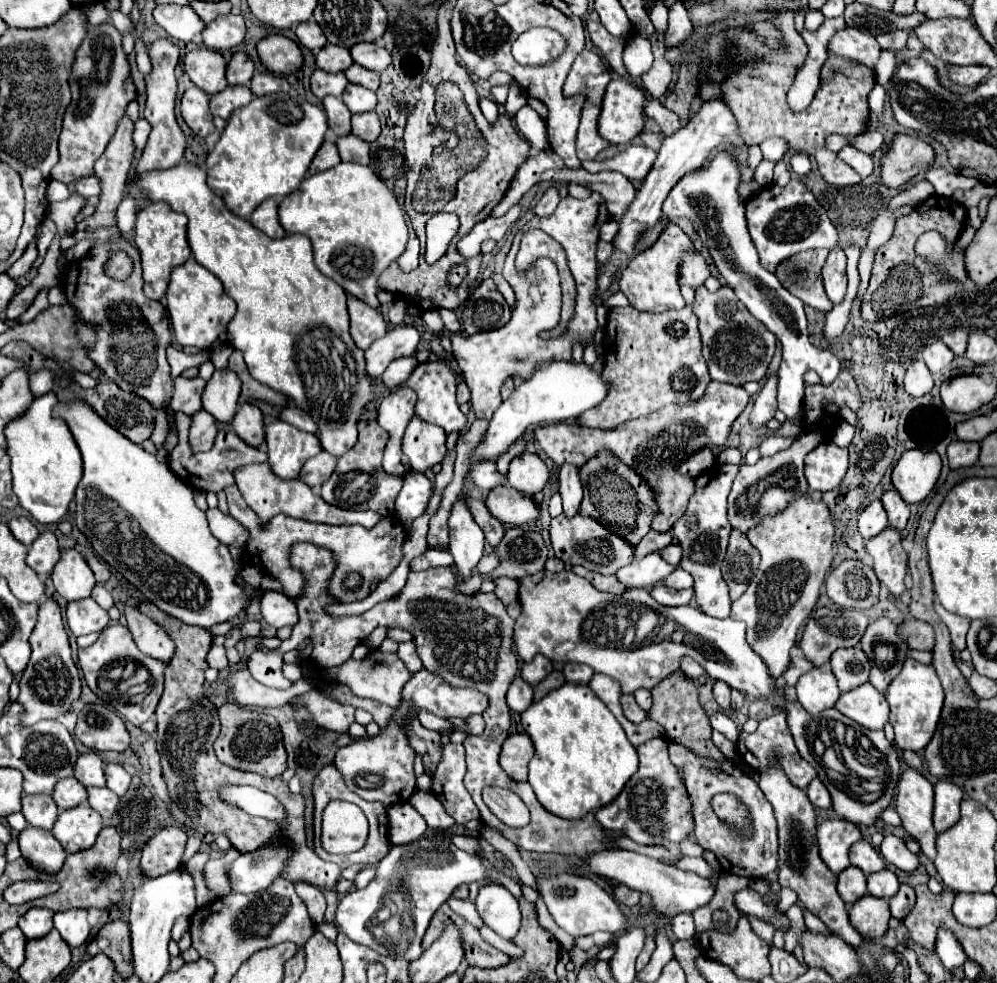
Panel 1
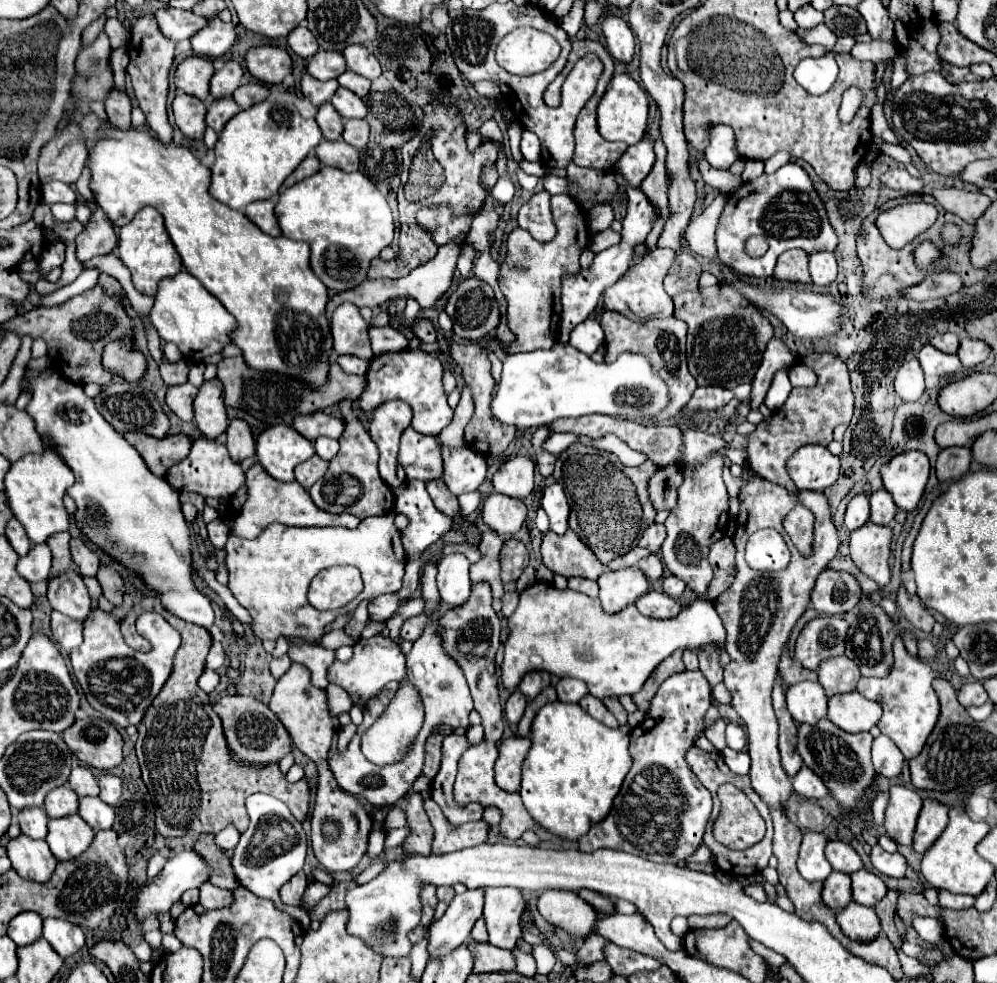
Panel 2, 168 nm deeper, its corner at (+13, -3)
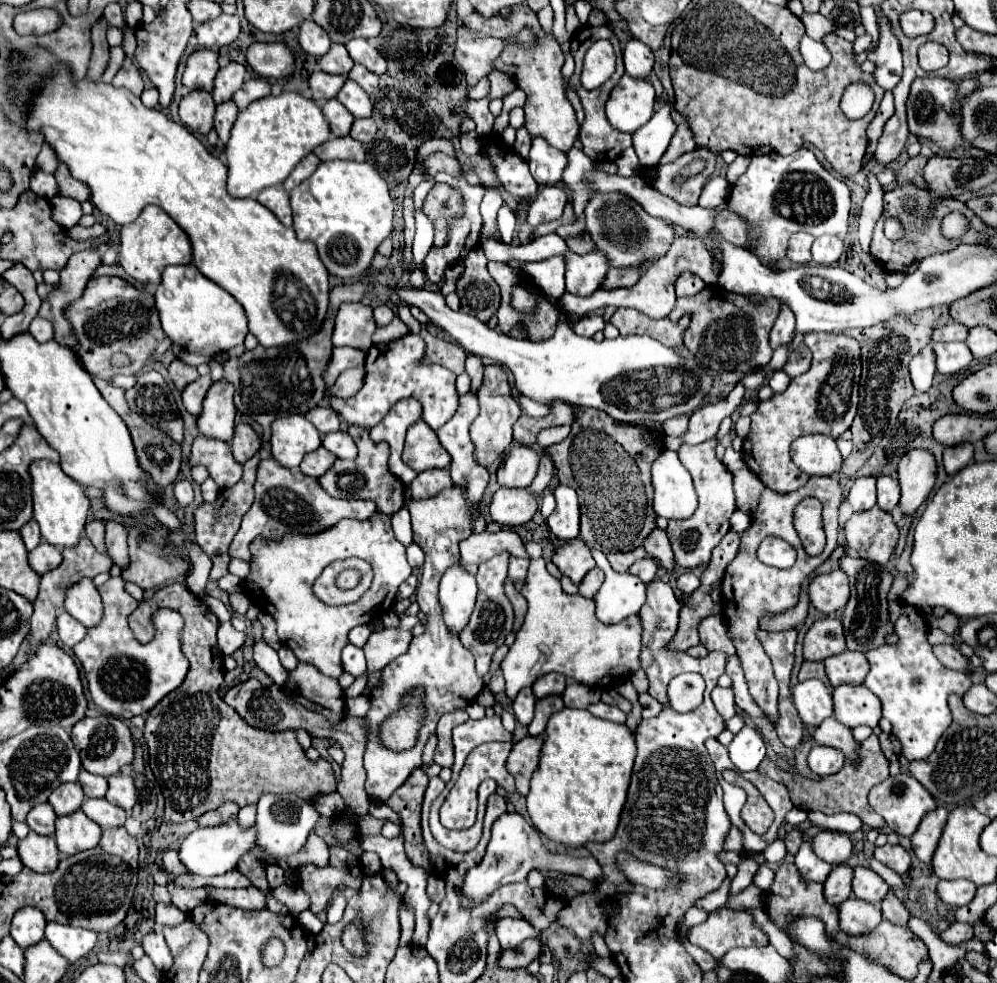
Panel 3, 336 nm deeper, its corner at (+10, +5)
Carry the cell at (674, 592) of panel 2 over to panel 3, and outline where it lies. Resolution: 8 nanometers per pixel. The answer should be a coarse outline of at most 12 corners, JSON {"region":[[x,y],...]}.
{"region":[[681,573],[677,587],[681,593],[693,593],[701,579],[693,573]]}

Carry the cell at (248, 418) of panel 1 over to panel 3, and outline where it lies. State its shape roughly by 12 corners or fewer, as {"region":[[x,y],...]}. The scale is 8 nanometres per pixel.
{"region":[[239,423],[231,439],[233,457],[249,461],[261,447],[251,425]]}

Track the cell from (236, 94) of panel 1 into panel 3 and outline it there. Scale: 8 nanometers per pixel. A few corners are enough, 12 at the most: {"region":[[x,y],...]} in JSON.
{"region":[[233,101],[217,105],[215,131],[221,143],[237,119]]}

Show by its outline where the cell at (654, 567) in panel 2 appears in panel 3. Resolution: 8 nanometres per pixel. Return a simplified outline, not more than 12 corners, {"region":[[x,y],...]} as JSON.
{"region":[[647,557],[629,569],[643,583],[655,577],[657,563]]}

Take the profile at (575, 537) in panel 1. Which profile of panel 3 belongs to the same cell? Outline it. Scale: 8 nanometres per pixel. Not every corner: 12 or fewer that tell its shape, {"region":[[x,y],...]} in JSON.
{"region":[[581,539],[559,547],[553,563],[575,585],[595,567]]}

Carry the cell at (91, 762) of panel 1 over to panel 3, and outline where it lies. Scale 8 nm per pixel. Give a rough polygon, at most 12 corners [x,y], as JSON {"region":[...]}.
{"region":[[85,769],[79,783],[85,797],[105,797],[107,779]]}

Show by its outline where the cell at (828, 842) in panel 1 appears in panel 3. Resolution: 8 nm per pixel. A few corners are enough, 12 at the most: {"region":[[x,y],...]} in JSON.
{"region":[[805,841],[795,865],[805,881],[823,883],[833,869]]}

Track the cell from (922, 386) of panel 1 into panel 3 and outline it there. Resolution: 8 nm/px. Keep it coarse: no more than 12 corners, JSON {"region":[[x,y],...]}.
{"region":[[927,345],[909,363],[917,391],[933,385],[935,357]]}

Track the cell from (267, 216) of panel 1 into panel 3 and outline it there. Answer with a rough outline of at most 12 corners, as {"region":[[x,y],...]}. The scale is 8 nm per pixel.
{"region":[[263,189],[257,201],[277,215],[285,227],[293,225],[285,189]]}

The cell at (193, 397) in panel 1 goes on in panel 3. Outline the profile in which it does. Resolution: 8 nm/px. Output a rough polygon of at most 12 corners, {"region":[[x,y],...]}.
{"region":[[199,377],[183,391],[183,405],[199,417],[211,377]]}

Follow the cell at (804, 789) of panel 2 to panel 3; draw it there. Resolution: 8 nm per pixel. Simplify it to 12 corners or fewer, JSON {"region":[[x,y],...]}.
{"region":[[815,743],[807,761],[819,777],[837,773],[845,755]]}

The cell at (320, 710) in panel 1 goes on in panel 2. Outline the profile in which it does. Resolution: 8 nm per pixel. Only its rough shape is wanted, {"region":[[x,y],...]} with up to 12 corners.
{"region":[[338,685],[326,687],[328,713],[338,717],[352,709],[350,697]]}

